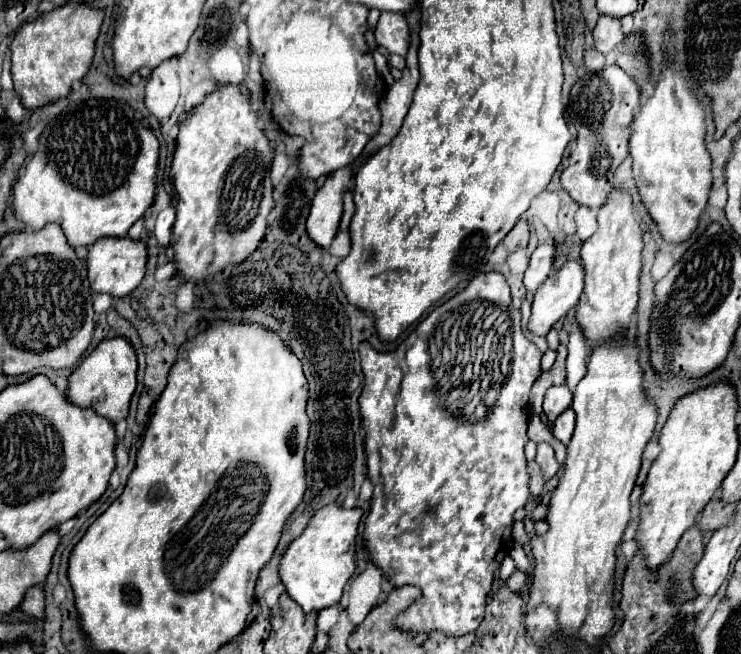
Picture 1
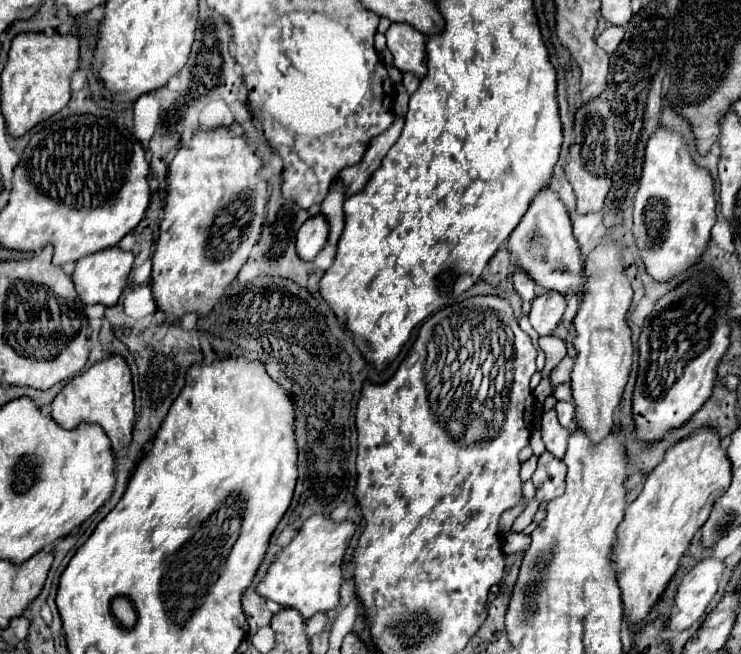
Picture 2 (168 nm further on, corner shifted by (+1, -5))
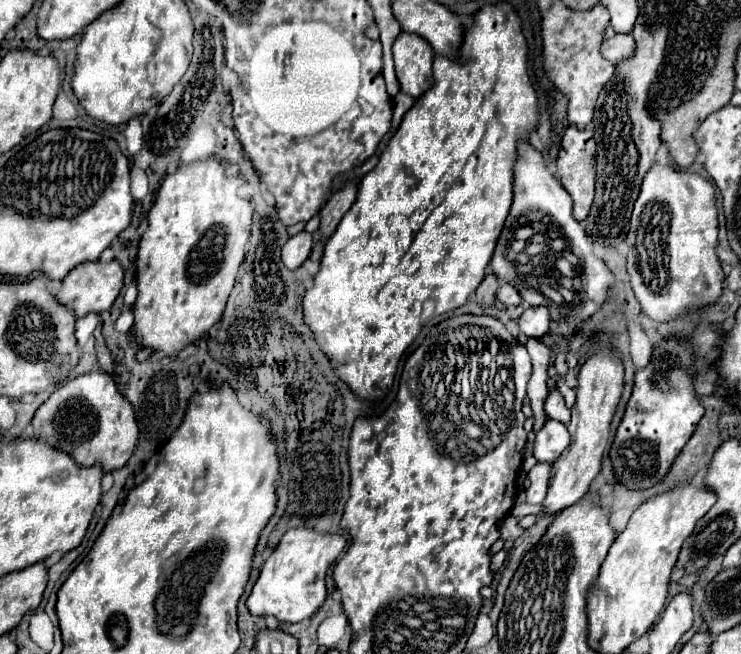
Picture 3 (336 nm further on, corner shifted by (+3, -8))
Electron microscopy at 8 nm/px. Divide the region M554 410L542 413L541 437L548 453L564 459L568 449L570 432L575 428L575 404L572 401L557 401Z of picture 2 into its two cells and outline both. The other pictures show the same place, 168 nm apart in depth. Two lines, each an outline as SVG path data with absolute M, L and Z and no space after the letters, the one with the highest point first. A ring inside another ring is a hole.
M557 401L554 411L559 423L570 431L575 428L575 404L572 401Z
M554 410L542 413L540 428L542 441L548 453L561 460L564 459L571 431L559 423Z

